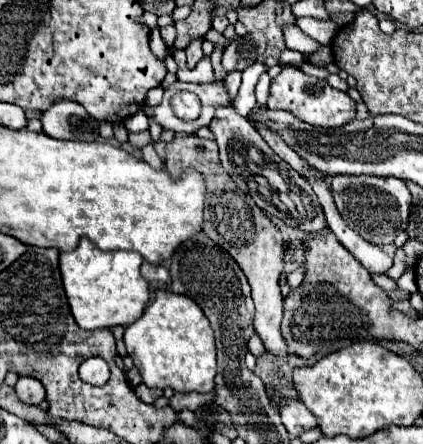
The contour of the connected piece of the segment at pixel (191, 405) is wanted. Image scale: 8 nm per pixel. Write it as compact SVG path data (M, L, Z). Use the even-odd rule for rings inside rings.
M174 393L170 399L168 399L168 405L178 413L182 409L190 409L190 411L196 411L196 407L202 407L210 401L214 401L214 395L216 393L208 393L208 395L200 395L200 393Z

